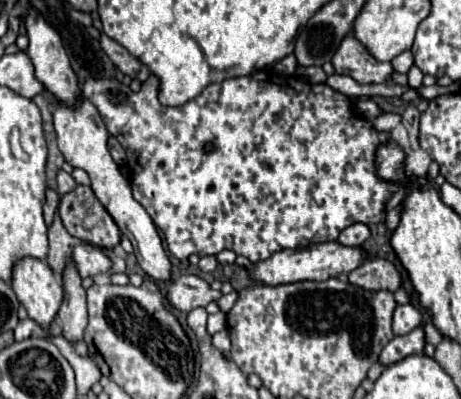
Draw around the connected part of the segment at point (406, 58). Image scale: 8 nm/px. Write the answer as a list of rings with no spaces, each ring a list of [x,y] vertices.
[[[404,51],[404,53],[400,53],[398,57],[394,57],[394,61],[390,61],[390,63],[392,63],[394,71],[398,71],[398,73],[408,73],[410,67],[414,65],[414,55],[412,55],[412,51]]]

